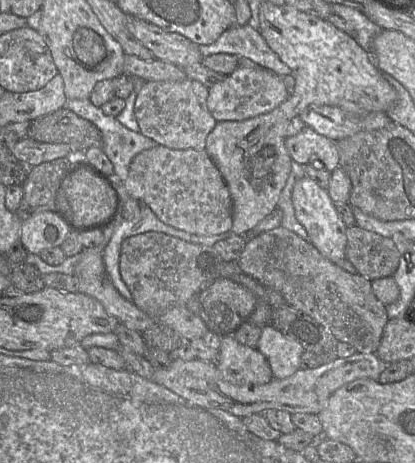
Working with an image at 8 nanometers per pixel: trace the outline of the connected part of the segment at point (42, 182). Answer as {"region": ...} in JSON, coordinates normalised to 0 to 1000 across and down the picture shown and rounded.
{"region":[[[154,339],[70,363],[53,397],[55,425],[39,464],[51,479],[106,456],[135,451],[135,417],[152,380],[193,356],[186,339]]]}

